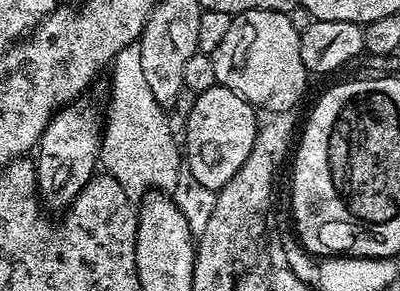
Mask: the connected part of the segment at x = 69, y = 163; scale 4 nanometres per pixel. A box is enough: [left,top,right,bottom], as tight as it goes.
[36,104,103,212]

